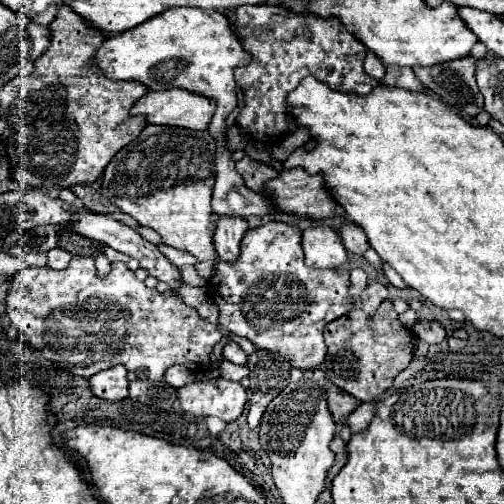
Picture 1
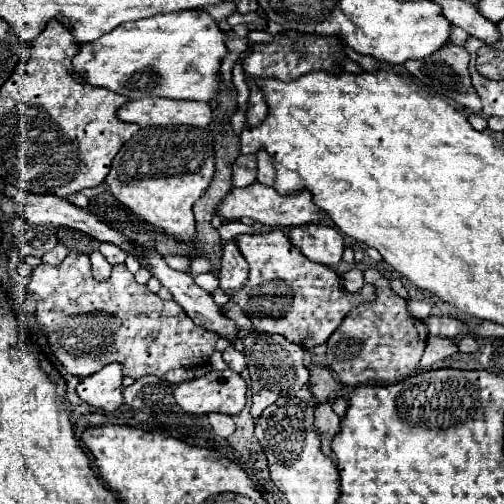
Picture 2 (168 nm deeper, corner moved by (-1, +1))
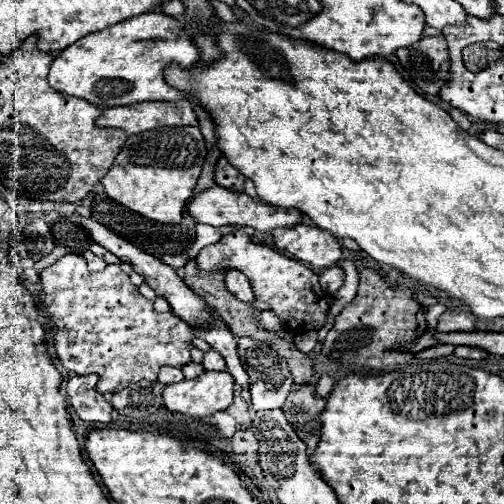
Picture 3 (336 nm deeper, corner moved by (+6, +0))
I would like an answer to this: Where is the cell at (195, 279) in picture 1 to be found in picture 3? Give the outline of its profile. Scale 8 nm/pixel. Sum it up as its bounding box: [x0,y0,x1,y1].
[162,223,330,329]

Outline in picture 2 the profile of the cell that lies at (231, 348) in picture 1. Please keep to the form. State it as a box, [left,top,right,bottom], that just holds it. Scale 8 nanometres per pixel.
[223,346,245,372]

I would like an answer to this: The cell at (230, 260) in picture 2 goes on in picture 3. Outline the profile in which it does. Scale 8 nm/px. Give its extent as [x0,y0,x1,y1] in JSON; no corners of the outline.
[226,271,256,303]

